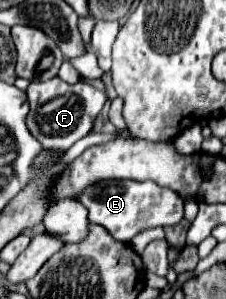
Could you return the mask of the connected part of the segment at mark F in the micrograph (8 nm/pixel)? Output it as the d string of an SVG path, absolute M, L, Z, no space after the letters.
M61 78L47 80L45 84L31 82L29 88L27 88L27 98L29 98L29 106L31 106L31 110L27 114L27 128L29 128L29 132L41 142L43 148L65 148L65 150L69 150L79 138L83 138L83 136L87 136L91 132L93 122L95 122L97 114L101 112L103 104L107 100L105 94L101 90L93 88L91 84L83 82L83 84L73 84L71 86L71 84L63 82Z

